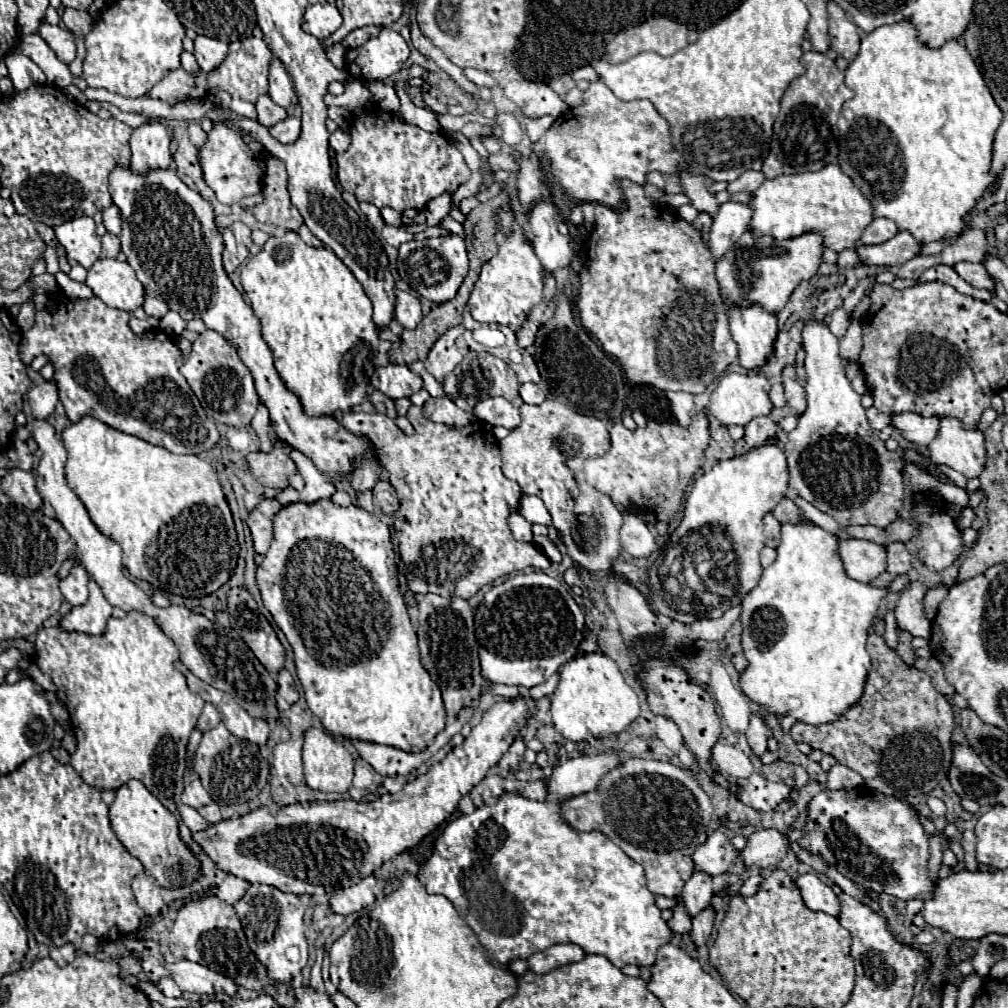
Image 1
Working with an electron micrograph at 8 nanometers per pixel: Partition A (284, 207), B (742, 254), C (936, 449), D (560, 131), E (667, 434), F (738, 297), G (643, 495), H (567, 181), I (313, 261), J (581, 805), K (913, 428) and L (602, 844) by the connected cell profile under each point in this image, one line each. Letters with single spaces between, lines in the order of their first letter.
A
B F
C
D H
E G
I
J
K
L

